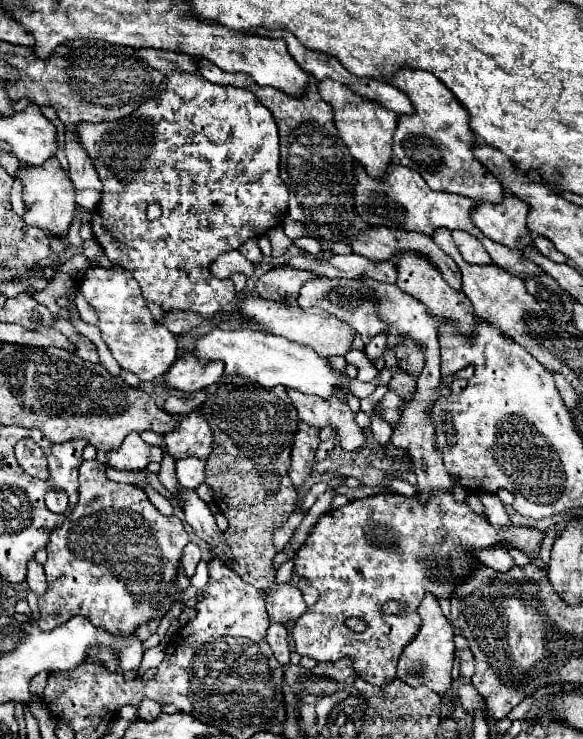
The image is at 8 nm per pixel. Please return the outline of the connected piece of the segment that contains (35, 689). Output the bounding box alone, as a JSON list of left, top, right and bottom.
[30,672,49,698]

